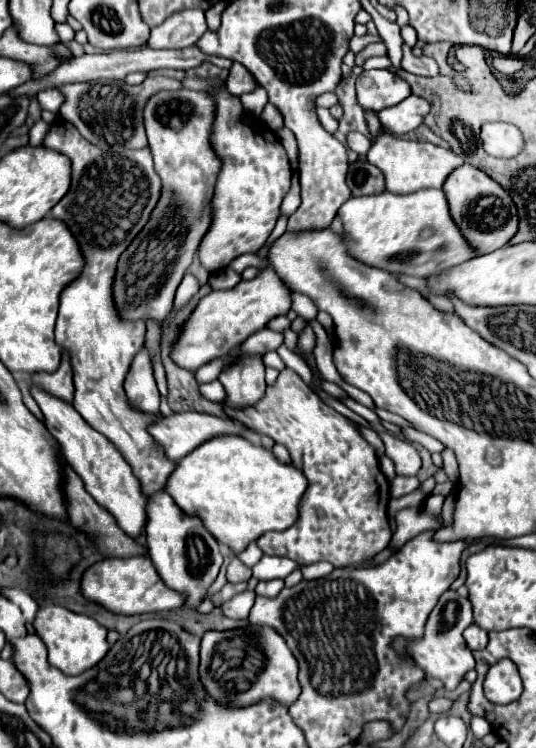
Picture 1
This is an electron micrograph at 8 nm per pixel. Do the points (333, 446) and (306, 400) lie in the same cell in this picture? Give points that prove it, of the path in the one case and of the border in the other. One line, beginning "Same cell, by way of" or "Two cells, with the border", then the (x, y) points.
Same cell, by way of (334, 445)

